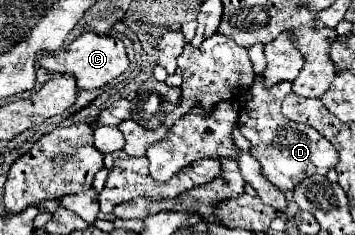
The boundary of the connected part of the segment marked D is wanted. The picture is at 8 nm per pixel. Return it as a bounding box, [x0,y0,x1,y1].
[238,75,338,191]

